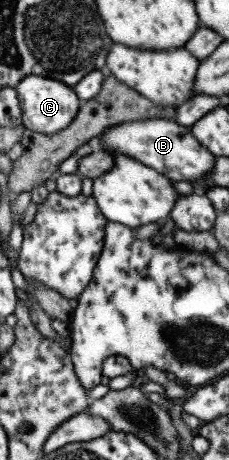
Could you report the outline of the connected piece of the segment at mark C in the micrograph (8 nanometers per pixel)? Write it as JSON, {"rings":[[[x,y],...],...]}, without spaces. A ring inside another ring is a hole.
{"rings":[[[26,76],[17,86],[19,100],[22,104],[22,124],[25,129],[43,134],[55,134],[67,128],[76,117],[81,105],[80,98],[72,87],[58,80],[49,80],[43,76]]]}

